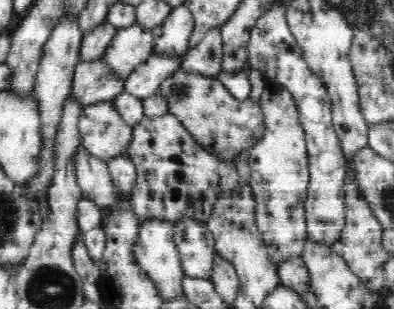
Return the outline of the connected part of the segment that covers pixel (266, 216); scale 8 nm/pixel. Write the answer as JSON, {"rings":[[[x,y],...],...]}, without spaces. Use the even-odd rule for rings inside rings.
{"rings":[[[285,87],[265,88],[259,99],[266,110],[266,138],[250,149],[249,187],[255,198],[255,221],[267,258],[280,271],[286,261],[302,258],[308,236],[305,200],[310,180],[309,158],[297,102]]]}

